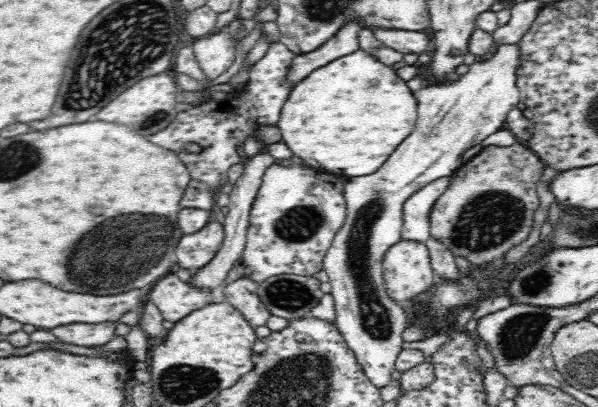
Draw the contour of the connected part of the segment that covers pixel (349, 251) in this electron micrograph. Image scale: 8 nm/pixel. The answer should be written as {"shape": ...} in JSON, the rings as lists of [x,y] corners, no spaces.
{"shape":[[[519,43],[496,45],[491,54],[478,58],[458,79],[438,82],[416,90],[414,95],[418,99],[418,123],[412,135],[394,151],[394,155],[390,155],[386,165],[382,165],[376,173],[366,175],[366,177],[348,179],[344,187],[344,197],[347,203],[346,219],[326,253],[323,270],[328,274],[328,282],[332,286],[331,295],[338,331],[354,352],[366,377],[378,388],[386,387],[392,381],[398,354],[403,350],[402,333],[410,321],[406,308],[387,294],[383,278],[384,255],[390,247],[401,241],[403,203],[410,195],[420,191],[428,183],[444,177],[452,177],[459,168],[460,157],[466,151],[470,151],[476,145],[481,145],[490,135],[505,128],[508,115],[519,103],[517,69],[520,60]]]}

